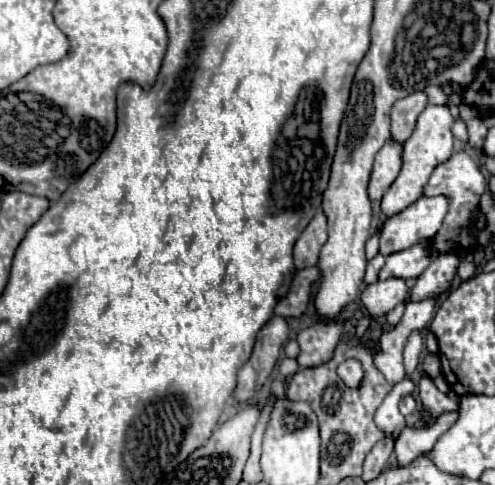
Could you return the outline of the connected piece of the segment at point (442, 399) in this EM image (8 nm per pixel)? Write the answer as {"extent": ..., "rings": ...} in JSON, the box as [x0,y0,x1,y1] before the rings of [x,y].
{"extent":[419,376,459,416],"rings":[[[421,376],[419,380],[419,396],[421,396],[421,404],[427,406],[431,410],[433,416],[441,416],[443,412],[451,412],[459,408],[459,402],[447,398],[447,394],[443,394],[429,376]]]}

